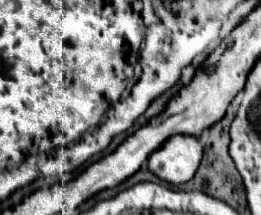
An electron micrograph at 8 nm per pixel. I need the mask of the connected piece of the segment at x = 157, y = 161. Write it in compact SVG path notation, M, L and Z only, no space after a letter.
M175 135L169 137L149 157L149 169L171 185L181 185L193 179L203 159L203 145L199 137Z

